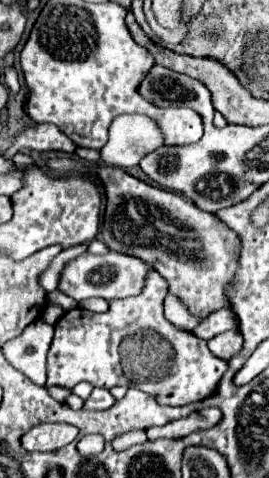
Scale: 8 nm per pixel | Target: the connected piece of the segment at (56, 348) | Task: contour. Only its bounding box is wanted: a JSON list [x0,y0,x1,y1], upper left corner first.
[46,268,228,406]

